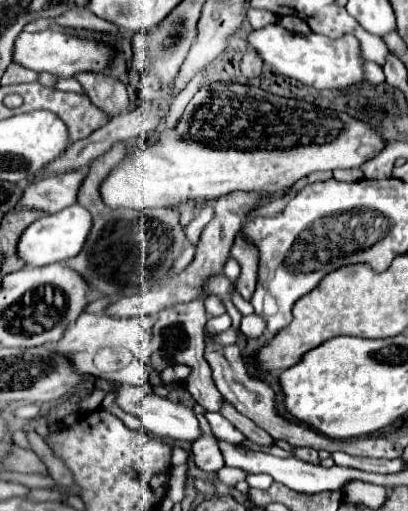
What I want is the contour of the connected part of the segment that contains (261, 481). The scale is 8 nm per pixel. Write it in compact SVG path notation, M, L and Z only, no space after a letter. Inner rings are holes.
M249 474L249 476L247 476L247 484L249 484L251 488L261 488L261 490L265 490L265 488L269 488L269 486L273 484L273 478L267 476L267 474Z

